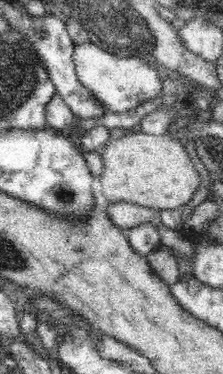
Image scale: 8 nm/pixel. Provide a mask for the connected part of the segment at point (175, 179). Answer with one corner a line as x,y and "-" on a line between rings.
129,133
109,140
100,152
103,173
97,180
97,189
109,203
126,201
149,209
170,210
186,206
201,185
201,175
189,159
185,146
169,134

